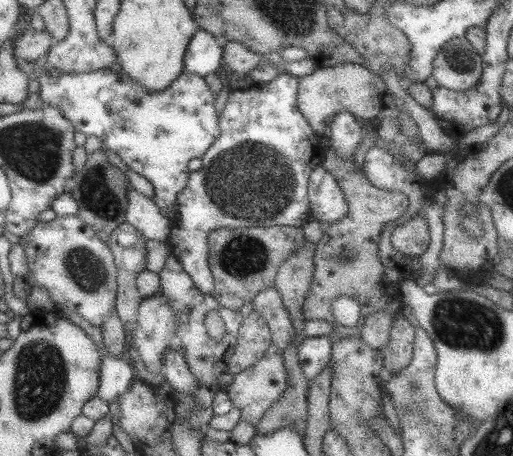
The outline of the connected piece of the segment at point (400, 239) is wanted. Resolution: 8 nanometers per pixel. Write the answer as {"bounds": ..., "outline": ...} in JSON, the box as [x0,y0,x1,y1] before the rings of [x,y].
{"bounds":[391,215,429,256],"outline":[[[417,215],[404,221],[393,229],[391,237],[393,248],[406,256],[420,256],[429,245],[429,228],[426,219]]]}

